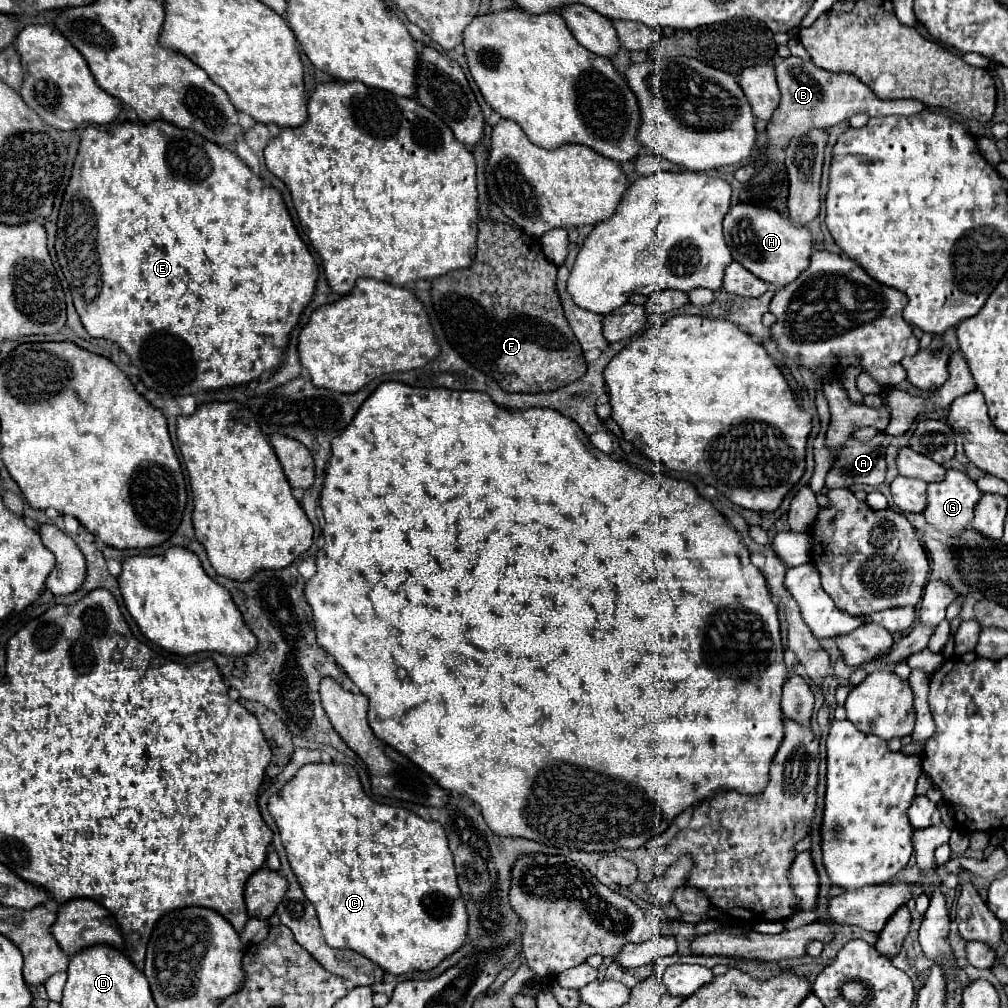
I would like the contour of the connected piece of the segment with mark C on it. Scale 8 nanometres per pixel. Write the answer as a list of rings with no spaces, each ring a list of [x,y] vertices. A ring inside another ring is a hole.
[[[307,764],[307,766],[303,766],[273,796],[273,800],[269,800],[269,812],[271,812],[277,828],[279,828],[283,846],[287,850],[289,864],[291,864],[291,868],[293,868],[293,872],[295,872],[301,888],[303,888],[305,896],[315,906],[319,922],[321,922],[323,938],[331,948],[353,950],[353,952],[369,958],[371,962],[379,964],[385,972],[397,976],[397,974],[411,974],[411,972],[427,972],[427,970],[439,966],[441,960],[455,954],[465,944],[469,918],[467,918],[467,908],[465,908],[463,894],[457,886],[457,872],[455,872],[455,864],[453,864],[453,854],[449,850],[443,826],[439,826],[437,822],[427,822],[427,820],[419,818],[417,814],[413,814],[405,808],[393,808],[393,806],[377,804],[375,800],[371,800],[365,794],[365,790],[361,786],[361,780],[357,776],[357,770],[353,766],[347,766],[347,764]]]

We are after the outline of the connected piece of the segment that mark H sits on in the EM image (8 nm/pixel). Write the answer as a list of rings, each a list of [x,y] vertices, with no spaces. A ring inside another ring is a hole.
[[[737,204],[729,208],[723,220],[725,242],[731,248],[735,262],[745,266],[757,278],[777,288],[783,288],[809,266],[809,258],[815,252],[811,230],[807,226],[793,224],[787,216],[779,214],[773,208],[761,208],[761,210],[753,210],[753,208],[755,206],[749,204]],[[741,230],[749,230],[751,234],[749,232],[743,234]]]

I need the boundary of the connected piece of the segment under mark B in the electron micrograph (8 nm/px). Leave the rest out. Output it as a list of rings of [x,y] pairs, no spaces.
[[[789,56],[777,64],[777,82],[781,90],[781,104],[775,110],[767,126],[767,142],[759,150],[769,158],[777,150],[787,148],[791,138],[807,134],[811,128],[831,128],[843,120],[849,120],[855,114],[869,116],[889,116],[889,114],[919,114],[925,110],[925,104],[917,100],[881,100],[865,86],[859,78],[851,74],[833,74],[823,68],[817,68],[813,62]]]

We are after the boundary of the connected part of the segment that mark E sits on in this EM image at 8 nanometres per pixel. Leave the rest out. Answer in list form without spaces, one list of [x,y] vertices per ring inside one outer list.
[[[155,120],[151,124],[123,122],[111,126],[109,130],[93,126],[85,128],[81,136],[79,154],[73,166],[73,176],[69,180],[59,210],[55,250],[85,330],[93,338],[115,340],[121,346],[121,350],[131,358],[133,366],[137,366],[139,372],[145,372],[139,374],[143,384],[149,390],[155,390],[167,398],[177,398],[177,394],[189,396],[201,390],[219,390],[225,386],[245,386],[281,368],[283,354],[289,344],[289,334],[299,324],[305,306],[311,302],[319,276],[311,252],[307,250],[293,226],[283,196],[279,200],[279,192],[275,188],[265,186],[263,180],[257,174],[253,174],[235,152],[221,148],[209,140],[203,140],[199,134],[191,130],[181,130],[161,120]]]

